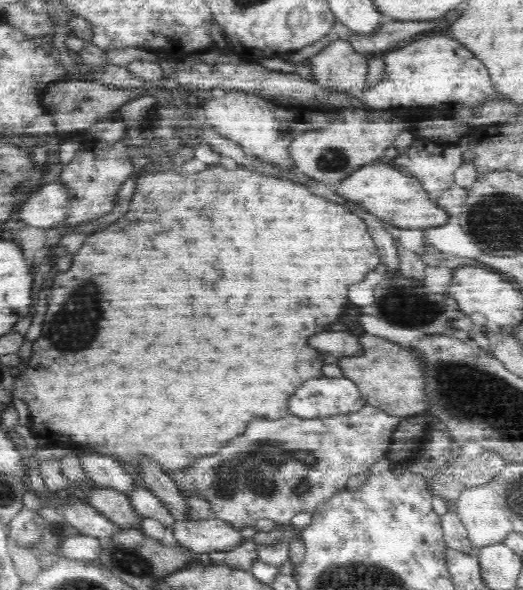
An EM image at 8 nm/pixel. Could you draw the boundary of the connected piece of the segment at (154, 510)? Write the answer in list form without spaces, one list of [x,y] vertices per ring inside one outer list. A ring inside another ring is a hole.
[[[137,487],[129,491],[128,499],[136,515],[152,518],[171,527],[176,519],[168,512],[168,508],[148,489]]]

